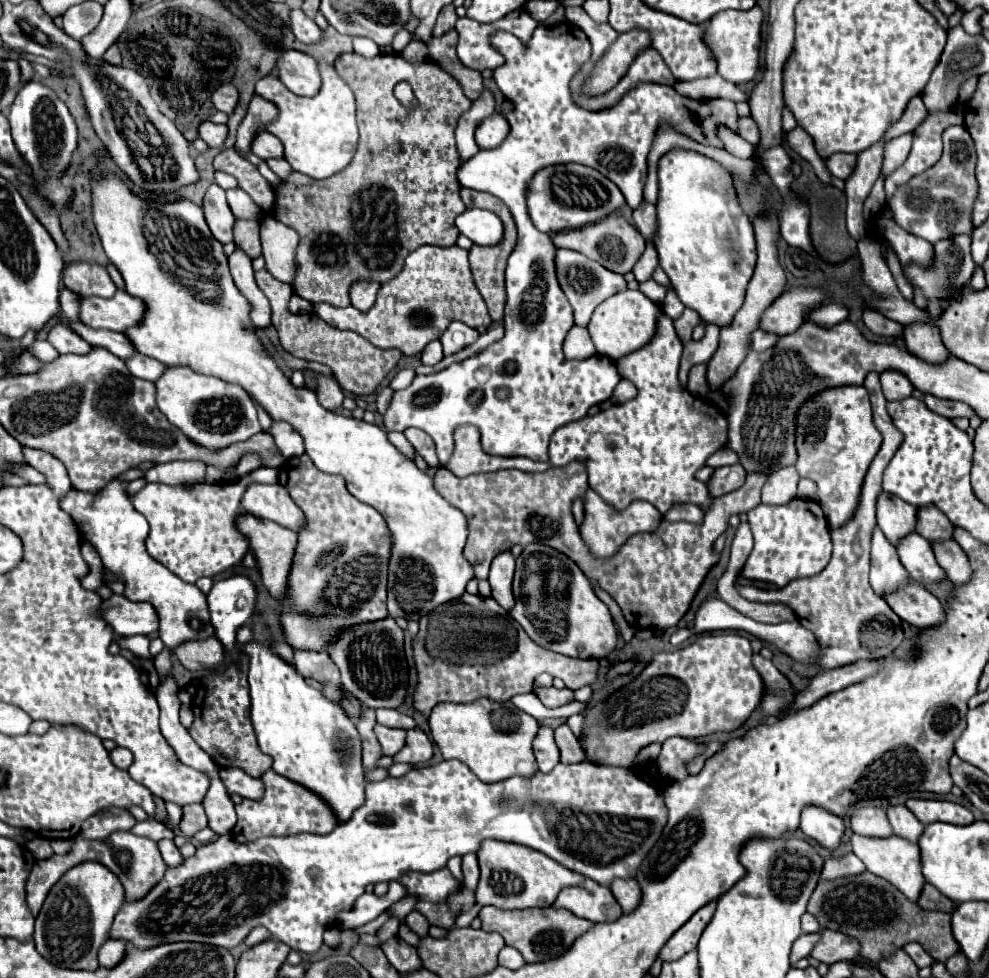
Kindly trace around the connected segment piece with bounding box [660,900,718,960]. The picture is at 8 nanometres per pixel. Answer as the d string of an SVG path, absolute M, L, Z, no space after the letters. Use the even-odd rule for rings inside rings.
M718 900L708 902L682 928L678 928L672 934L672 938L664 944L664 948L660 950L660 958L662 960L676 960L676 958L682 958L686 952L690 952L692 948L696 948L696 944L700 940L700 934L704 932L710 918L714 916L716 904L718 904Z

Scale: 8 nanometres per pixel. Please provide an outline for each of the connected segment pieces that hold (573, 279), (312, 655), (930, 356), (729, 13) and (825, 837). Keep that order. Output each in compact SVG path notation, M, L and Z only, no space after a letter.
M558 250L556 256L556 272L558 272L558 282L560 288L564 290L564 294L568 296L572 308L574 308L574 322L580 326L586 326L594 308L604 302L606 298L610 298L616 292L626 290L626 280L622 274L612 272L608 268L604 268L602 264L590 260L588 256L576 252L576 250Z
M294 650L294 666L298 668L298 672L302 672L302 676L326 684L328 688L324 688L324 694L330 700L340 700L338 690L342 688L342 682L338 680L338 668L334 668L334 662L330 660L330 656L326 656L326 652Z
M908 324L902 336L906 340L908 352L918 356L920 360L926 360L928 364L944 364L950 358L950 352L944 346L938 328L932 324Z
M754 6L750 10L724 10L714 14L704 32L704 40L710 42L710 48L716 54L718 60L718 72L724 80L732 84L744 84L750 82L760 68L760 28L762 28L764 12L760 6Z
M804 808L800 830L808 838L814 838L814 842L818 842L822 848L834 850L840 846L846 828L842 818L826 812L824 808Z

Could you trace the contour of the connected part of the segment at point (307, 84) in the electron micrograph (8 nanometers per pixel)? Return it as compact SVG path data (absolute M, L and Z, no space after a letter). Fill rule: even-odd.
M298 50L284 52L278 58L276 66L280 70L278 78L284 78L286 88L290 88L294 94L314 96L320 92L322 78L320 78L318 64L314 58L306 56L304 52L298 52Z

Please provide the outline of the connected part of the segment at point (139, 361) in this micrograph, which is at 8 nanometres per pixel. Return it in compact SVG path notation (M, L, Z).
M136 354L132 356L130 360L126 360L126 364L130 366L130 372L142 380L150 380L150 382L156 382L164 372L166 372L166 364L150 358L150 356L142 356L142 354Z

